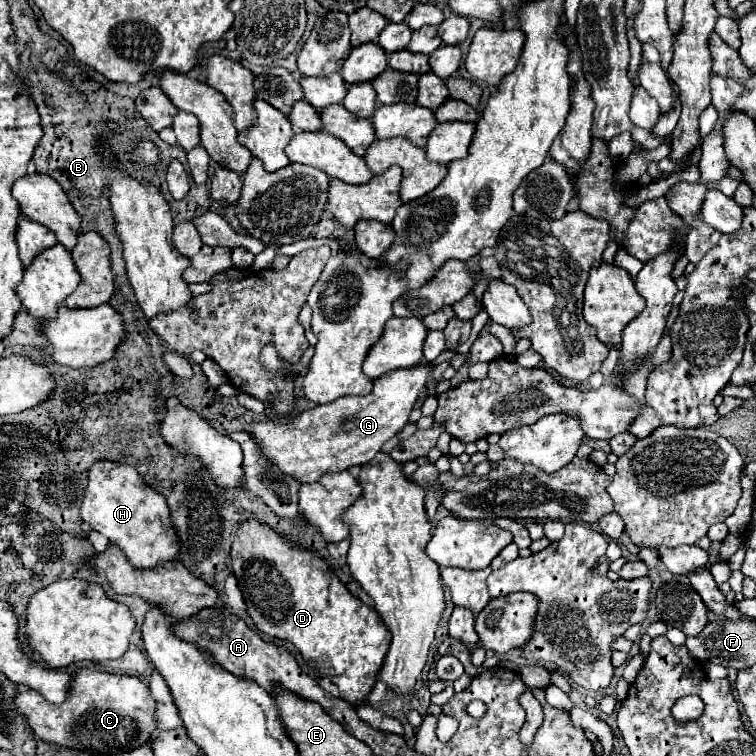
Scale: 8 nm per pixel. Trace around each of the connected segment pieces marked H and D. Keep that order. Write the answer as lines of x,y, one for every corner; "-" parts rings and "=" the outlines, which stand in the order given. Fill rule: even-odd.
99,460
87,470
87,490
81,502
81,518
93,530
117,544
135,568
153,568
159,560
173,560
179,554
167,502
143,482
135,468
127,464
=
245,520
235,534
233,546
231,546
231,562
233,562
233,574
239,582
239,590
245,598
247,612
255,626
279,640
289,640
303,656
305,662
309,662
315,670
319,670
321,676
327,676
333,684
337,684
339,694
345,702
359,706
367,700
369,692
373,690
377,682
377,674
383,666
391,636
387,628
383,628
383,620
379,620
379,614
365,606
359,598
355,598
345,584
337,580
327,560
311,554
309,550
299,550
291,542
283,540
279,534
271,532
271,528
259,524
257,520

